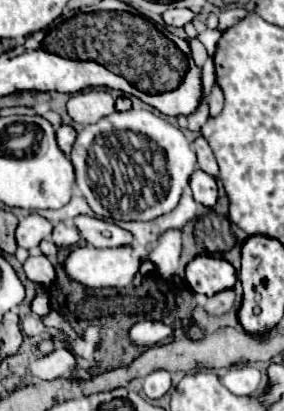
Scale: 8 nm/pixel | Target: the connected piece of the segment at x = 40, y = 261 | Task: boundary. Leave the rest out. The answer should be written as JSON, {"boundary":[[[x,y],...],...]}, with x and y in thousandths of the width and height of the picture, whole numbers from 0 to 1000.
{"boundary":[[[109,620],[88,635],[81,655],[102,684],[116,684],[123,693],[158,693],[173,703],[173,693],[194,684],[194,650],[158,620]]]}

